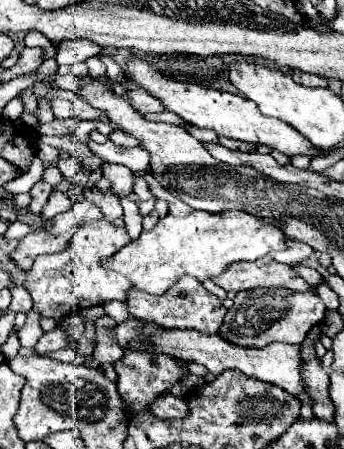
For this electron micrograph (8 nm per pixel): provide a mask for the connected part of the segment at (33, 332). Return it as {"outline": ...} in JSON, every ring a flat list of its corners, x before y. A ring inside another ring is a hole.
{"outline":[[29,310,29,312,27,312,27,322,25,322,25,326,19,330,21,346,35,346,41,336,43,336,43,330,41,330,41,326,39,326,39,316,37,316,35,310]]}

